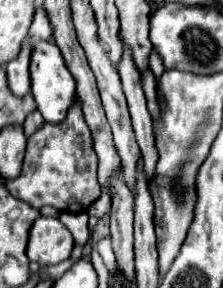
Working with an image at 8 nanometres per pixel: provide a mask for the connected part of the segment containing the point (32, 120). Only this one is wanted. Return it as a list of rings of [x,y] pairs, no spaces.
[[[35,112],[33,116],[27,116],[27,120],[25,120],[25,124],[23,124],[23,130],[25,130],[25,136],[29,138],[33,132],[37,132],[41,126],[45,124],[45,120],[43,120],[43,116],[39,114],[39,112]]]

